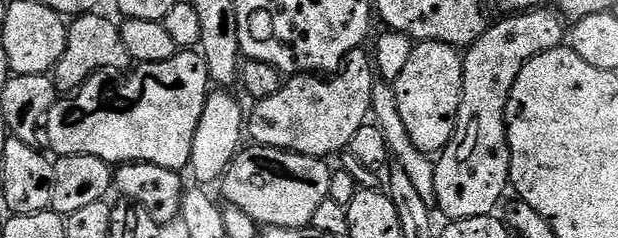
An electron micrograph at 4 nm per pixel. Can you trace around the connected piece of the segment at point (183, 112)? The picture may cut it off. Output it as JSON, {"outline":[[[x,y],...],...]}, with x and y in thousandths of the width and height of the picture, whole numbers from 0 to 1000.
{"outline":[[[309,202],[291,206],[273,252],[220,273],[204,319],[186,324],[173,303],[154,311],[129,378],[97,408],[86,437],[73,534],[74,609],[83,609],[81,643],[97,664],[157,655],[181,689],[239,681],[261,706],[301,718],[309,693],[312,571],[319,521],[325,521],[325,471],[332,471],[343,361],[327,223]]]}

